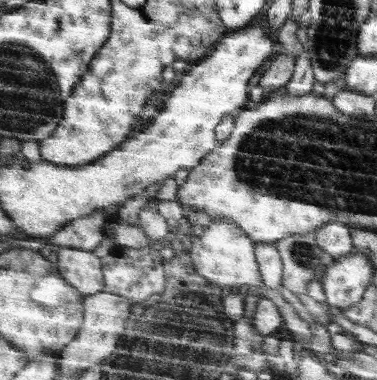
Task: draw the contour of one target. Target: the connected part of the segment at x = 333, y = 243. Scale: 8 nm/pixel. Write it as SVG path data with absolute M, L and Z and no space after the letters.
M330 222L314 231L315 240L330 259L344 257L354 249L351 230L347 224Z

